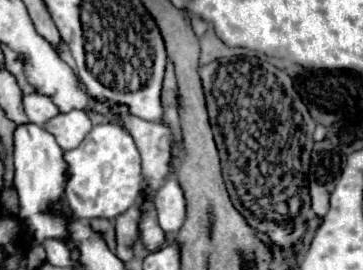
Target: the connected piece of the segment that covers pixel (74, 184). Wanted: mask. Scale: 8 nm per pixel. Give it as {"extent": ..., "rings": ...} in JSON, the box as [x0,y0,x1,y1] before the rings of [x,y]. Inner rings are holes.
{"extent":[65,122,143,220],"rings":[[[109,122],[93,126],[93,130],[77,148],[65,152],[65,160],[69,164],[69,182],[65,198],[77,218],[113,220],[137,202],[143,180],[141,156],[133,138],[121,126]]]}

